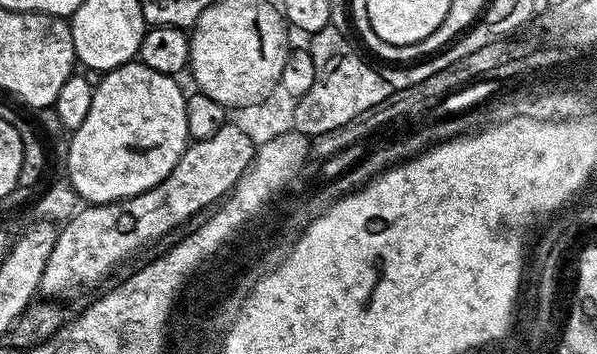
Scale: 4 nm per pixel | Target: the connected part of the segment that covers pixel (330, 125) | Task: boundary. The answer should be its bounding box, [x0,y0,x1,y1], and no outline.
[294,25,392,139]

